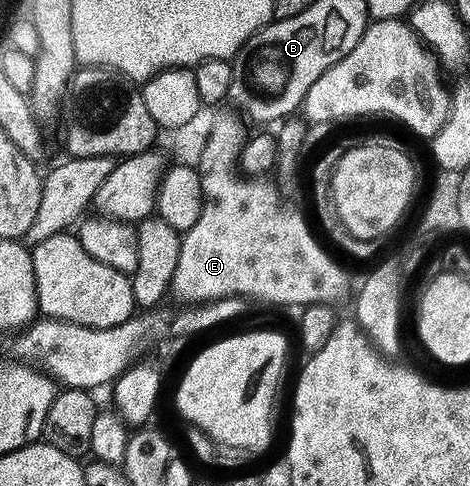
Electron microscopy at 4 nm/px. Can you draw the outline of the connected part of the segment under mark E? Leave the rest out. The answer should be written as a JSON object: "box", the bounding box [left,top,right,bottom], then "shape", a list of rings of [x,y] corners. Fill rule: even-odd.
{"box":[171,113,349,307],"shape":[[[233,113],[216,114],[206,146],[203,147],[201,161],[195,166],[201,174],[205,206],[199,219],[195,219],[195,227],[184,230],[181,238],[179,263],[175,267],[171,286],[172,296],[177,296],[186,306],[203,305],[223,300],[224,297],[243,297],[296,307],[337,303],[349,289],[344,271],[313,238],[308,223],[291,206],[281,202],[282,190],[272,180],[244,176],[239,172],[238,161],[247,140],[246,122],[237,121],[238,114]]]}

